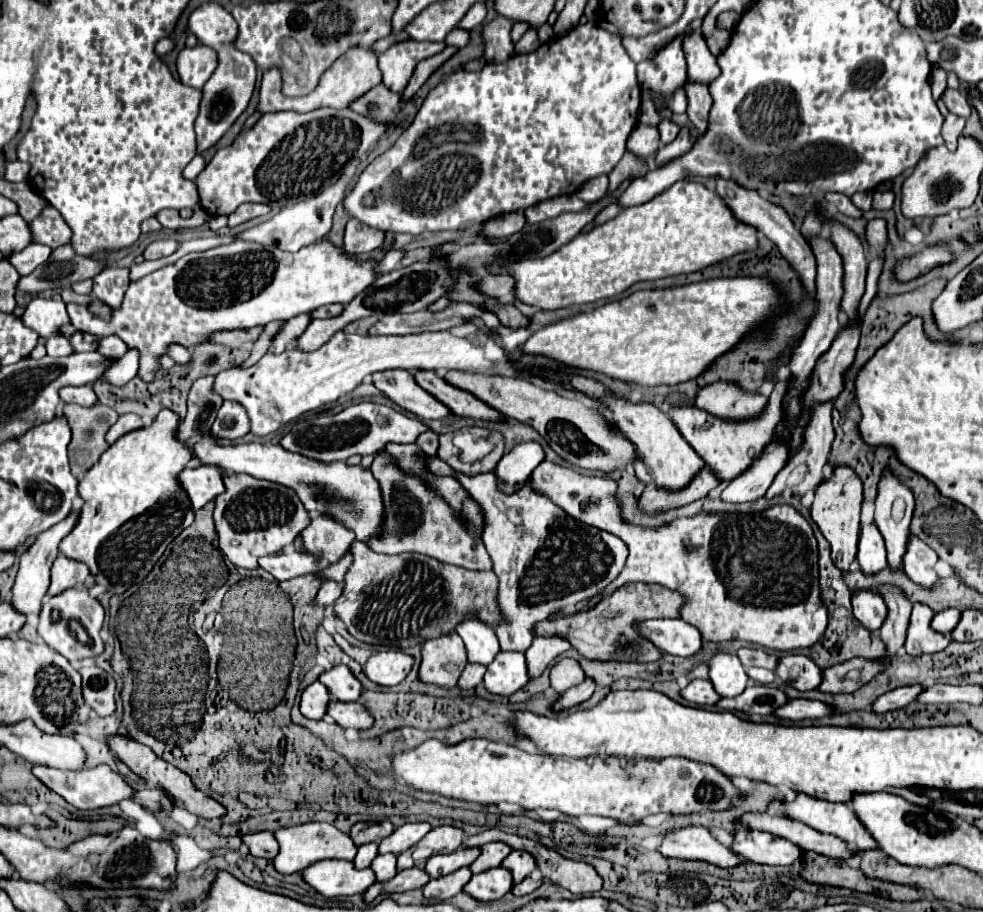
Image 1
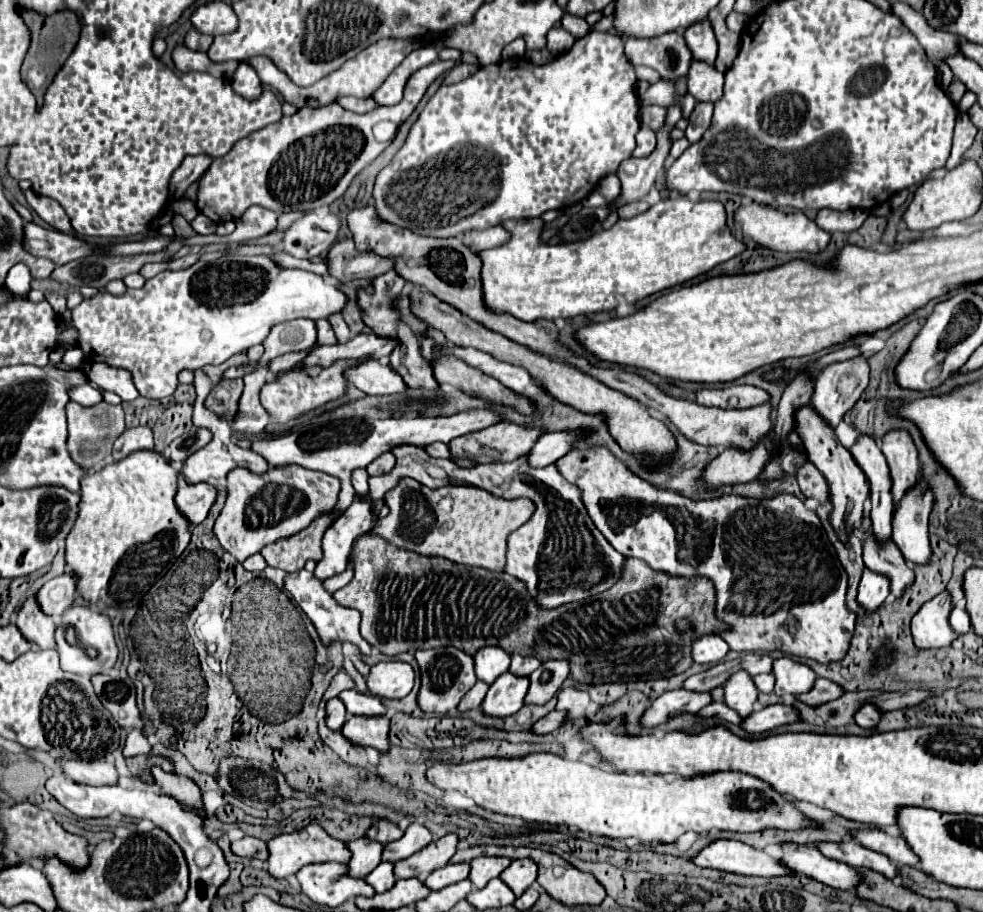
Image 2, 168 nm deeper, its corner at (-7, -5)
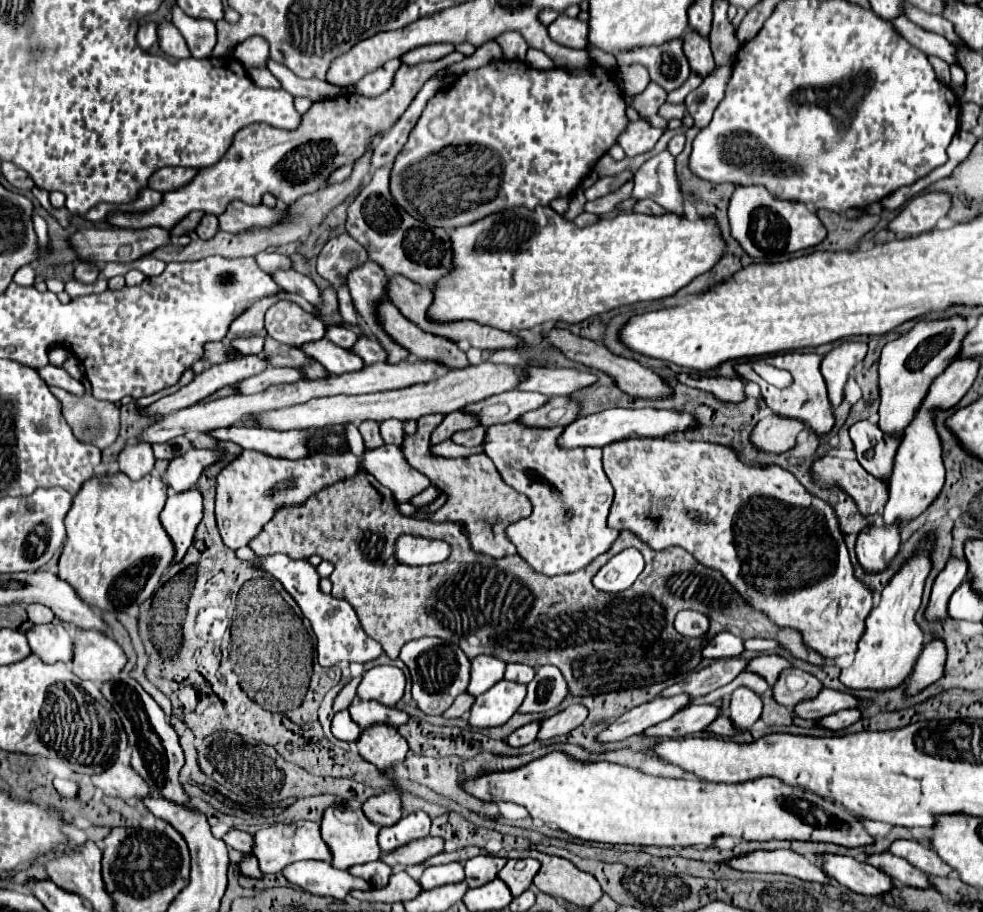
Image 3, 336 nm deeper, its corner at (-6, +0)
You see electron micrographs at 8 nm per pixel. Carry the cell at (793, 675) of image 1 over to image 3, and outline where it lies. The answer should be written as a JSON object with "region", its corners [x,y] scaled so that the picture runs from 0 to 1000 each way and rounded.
{"region":[[[774,718],[774,720],[764,723],[762,731],[758,731],[758,736],[774,740],[782,749],[782,753],[786,753],[786,749],[790,747],[792,738],[797,734],[801,734],[801,731],[803,731],[803,725],[799,720],[792,720],[792,718]]]}

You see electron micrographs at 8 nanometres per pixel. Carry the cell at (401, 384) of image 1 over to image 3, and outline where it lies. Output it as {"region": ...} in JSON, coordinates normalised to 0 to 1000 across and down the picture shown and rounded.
{"region":[[[325,372],[322,376],[312,376],[306,385],[312,391],[322,394],[339,411],[349,411],[349,409],[355,409],[355,407],[369,405],[367,391],[363,391],[361,387],[357,387],[353,383],[343,380],[335,372]]]}

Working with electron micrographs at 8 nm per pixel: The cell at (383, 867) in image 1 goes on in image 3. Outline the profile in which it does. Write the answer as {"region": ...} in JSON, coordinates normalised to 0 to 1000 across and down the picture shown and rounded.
{"region":[[[379,944],[379,946],[369,946],[369,948],[363,948],[363,951],[355,951],[355,957],[361,959],[361,962],[371,964],[373,968],[377,968],[377,973],[392,973],[400,955],[390,944]]]}

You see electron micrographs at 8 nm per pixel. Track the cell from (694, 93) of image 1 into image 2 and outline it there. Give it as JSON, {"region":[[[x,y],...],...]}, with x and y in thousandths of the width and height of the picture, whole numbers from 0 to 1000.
{"region":[[[704,68],[700,79],[700,103],[708,107],[708,112],[724,112],[728,114],[734,107],[737,81],[726,77],[716,68]]]}

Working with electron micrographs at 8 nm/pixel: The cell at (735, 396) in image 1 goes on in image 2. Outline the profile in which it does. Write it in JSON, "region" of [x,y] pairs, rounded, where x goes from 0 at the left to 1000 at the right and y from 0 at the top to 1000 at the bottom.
{"region":[[[743,423],[734,428],[710,428],[708,441],[730,447],[767,447],[783,439],[783,432],[769,423]]]}

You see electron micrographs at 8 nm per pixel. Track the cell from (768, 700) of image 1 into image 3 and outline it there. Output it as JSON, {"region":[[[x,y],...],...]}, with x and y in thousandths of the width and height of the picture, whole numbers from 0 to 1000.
{"region":[[[701,773],[693,777],[689,784],[685,784],[679,791],[672,791],[664,797],[660,797],[654,806],[656,808],[699,808],[705,804],[713,804],[725,788],[729,788],[733,777],[727,773]]]}

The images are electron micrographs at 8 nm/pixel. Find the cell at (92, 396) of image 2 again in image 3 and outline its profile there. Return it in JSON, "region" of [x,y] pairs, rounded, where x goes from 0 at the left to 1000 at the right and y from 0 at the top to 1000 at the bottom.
{"region":[[[48,400],[48,402],[42,402],[38,407],[42,411],[42,416],[48,420],[48,422],[56,422],[56,424],[62,424],[74,433],[84,433],[86,427],[82,422],[82,418],[74,416],[66,405],[60,405],[60,402],[54,402],[54,400]]]}

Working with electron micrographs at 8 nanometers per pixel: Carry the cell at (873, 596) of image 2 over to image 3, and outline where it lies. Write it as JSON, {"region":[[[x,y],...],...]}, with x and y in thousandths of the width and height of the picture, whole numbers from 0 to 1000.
{"region":[[[908,573],[904,578],[900,578],[900,576],[882,576],[872,589],[874,617],[882,626],[898,626],[904,620],[904,615],[908,613],[908,609],[913,609],[913,604],[915,604],[915,598],[917,598],[915,584],[917,584],[917,573]]]}

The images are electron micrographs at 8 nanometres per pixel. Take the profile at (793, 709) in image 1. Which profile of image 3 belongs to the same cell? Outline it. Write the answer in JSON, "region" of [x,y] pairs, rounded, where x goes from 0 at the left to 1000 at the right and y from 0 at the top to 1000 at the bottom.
{"region":[[[731,784],[731,788],[727,788],[717,802],[725,804],[725,806],[736,806],[736,808],[746,808],[750,804],[750,799],[746,797],[746,793],[740,784]]]}

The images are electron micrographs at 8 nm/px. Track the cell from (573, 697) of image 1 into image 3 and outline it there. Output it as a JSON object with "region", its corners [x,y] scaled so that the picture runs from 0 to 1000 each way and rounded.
{"region":[[[542,791],[542,793],[536,793],[536,795],[528,797],[526,802],[522,802],[522,804],[514,810],[514,815],[520,817],[520,819],[532,819],[532,817],[544,813],[546,804],[548,804],[548,791]]]}

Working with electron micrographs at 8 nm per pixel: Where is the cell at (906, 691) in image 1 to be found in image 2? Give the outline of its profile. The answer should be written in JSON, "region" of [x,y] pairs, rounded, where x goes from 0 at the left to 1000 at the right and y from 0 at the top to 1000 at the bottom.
{"region":[[[881,772],[873,779],[871,783],[871,794],[875,794],[877,798],[891,798],[893,792],[897,789],[899,781],[893,781],[893,776],[889,776],[887,772]]]}

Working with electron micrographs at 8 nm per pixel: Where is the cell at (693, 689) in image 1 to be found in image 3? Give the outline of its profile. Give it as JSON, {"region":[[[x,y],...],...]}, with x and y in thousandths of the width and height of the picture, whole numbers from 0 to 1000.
{"region":[[[687,762],[687,764],[666,764],[660,771],[654,771],[650,775],[644,775],[642,780],[634,782],[626,793],[622,793],[617,799],[613,799],[607,806],[607,813],[620,815],[620,813],[634,813],[638,808],[650,806],[656,799],[685,786],[689,780],[697,777],[701,771],[701,762]]]}

